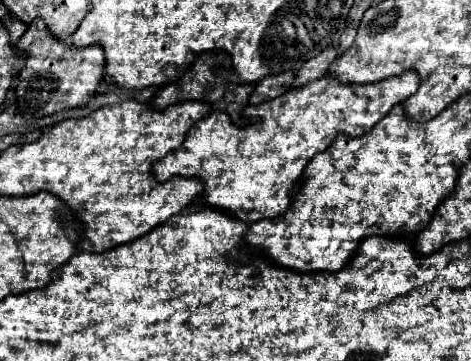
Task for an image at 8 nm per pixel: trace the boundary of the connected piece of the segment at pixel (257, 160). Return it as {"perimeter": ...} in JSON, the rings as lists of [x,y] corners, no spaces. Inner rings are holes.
{"perimeter":[[[405,71],[401,77],[391,77],[381,83],[369,83],[369,85],[341,85],[339,81],[333,81],[333,77],[321,77],[317,81],[307,83],[301,89],[289,89],[285,95],[261,103],[253,109],[249,109],[251,115],[247,115],[247,125],[237,127],[227,113],[215,113],[215,109],[197,121],[189,133],[183,145],[175,151],[171,151],[167,157],[153,163],[153,177],[155,181],[163,183],[171,177],[195,177],[203,183],[203,203],[207,207],[219,209],[243,223],[255,223],[261,219],[273,219],[285,213],[289,209],[291,201],[291,189],[297,185],[305,165],[315,157],[317,153],[325,151],[339,133],[347,135],[363,135],[377,121],[381,121],[393,105],[403,103],[407,97],[411,97],[417,91],[419,77],[413,71]]]}

